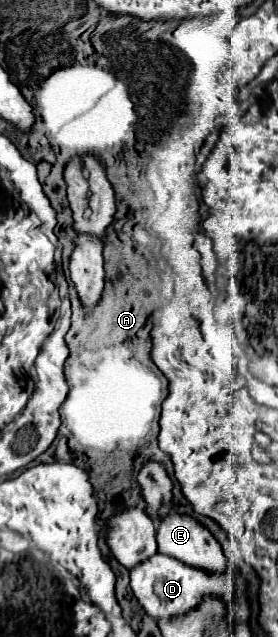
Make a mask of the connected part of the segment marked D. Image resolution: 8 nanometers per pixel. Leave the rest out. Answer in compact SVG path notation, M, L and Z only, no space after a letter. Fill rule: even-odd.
M156 553L154 557L142 561L142 565L136 565L136 569L130 569L130 579L132 579L130 583L132 591L142 603L144 611L158 621L162 617L176 617L194 609L204 595L220 593L224 575L202 573L202 569L194 569L192 565L182 565L182 561L174 561L174 557ZM200 587L206 587L206 593L200 593Z

